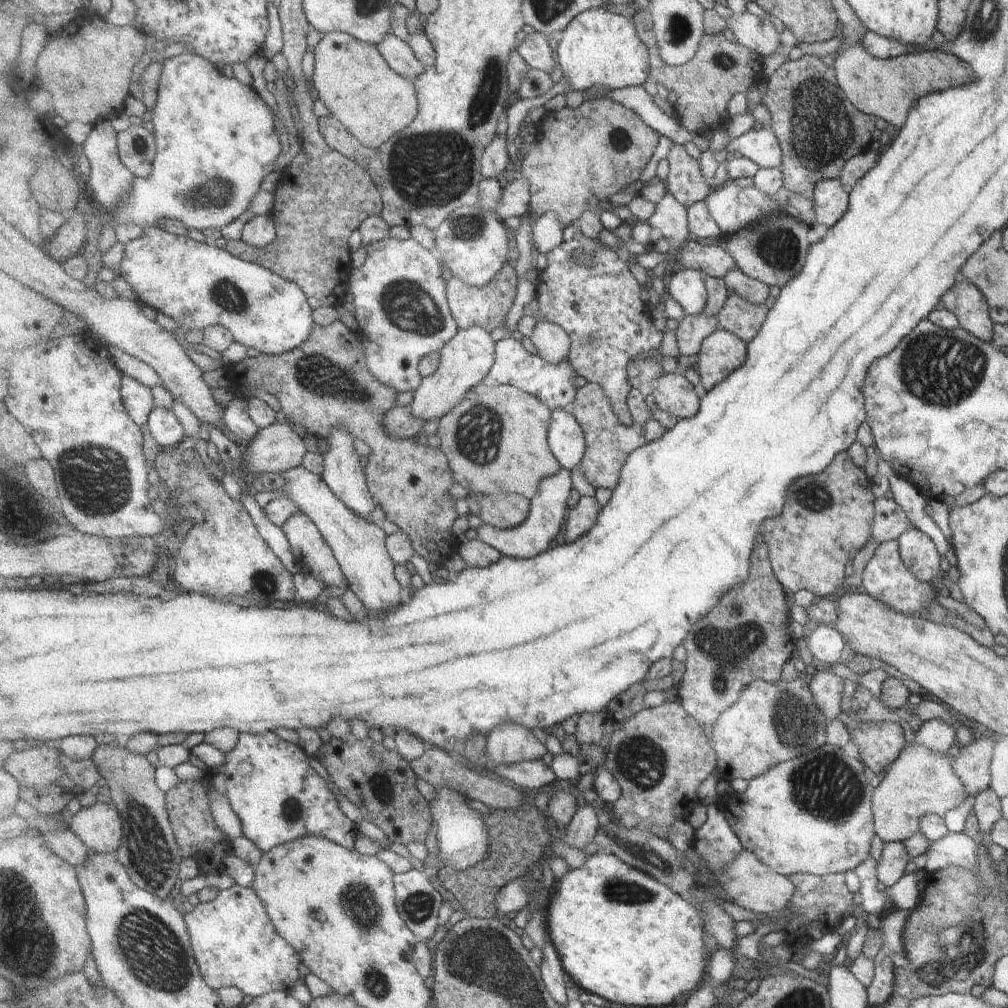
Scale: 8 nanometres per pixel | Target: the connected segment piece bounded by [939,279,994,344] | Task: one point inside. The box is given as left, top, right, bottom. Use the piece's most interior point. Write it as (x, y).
(962, 300)

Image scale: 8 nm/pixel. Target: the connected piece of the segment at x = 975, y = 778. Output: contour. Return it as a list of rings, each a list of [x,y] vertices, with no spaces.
[[[982,736],[971,741],[967,746],[959,747],[958,754],[953,756],[953,770],[961,779],[968,795],[984,791],[990,786],[988,766],[995,743],[995,736]]]

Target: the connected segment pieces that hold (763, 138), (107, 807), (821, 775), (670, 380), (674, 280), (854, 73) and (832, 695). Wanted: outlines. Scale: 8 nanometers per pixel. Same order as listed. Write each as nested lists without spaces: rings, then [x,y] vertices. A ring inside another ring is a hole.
[[[761,128],[749,130],[734,139],[728,146],[729,152],[737,150],[743,157],[756,162],[761,169],[779,169],[781,164],[779,139],[774,131]]]
[[[99,801],[90,807],[82,807],[72,818],[70,829],[75,832],[77,836],[80,836],[90,849],[98,853],[114,854],[123,842],[124,823],[125,820],[112,802],[105,803]]]
[[[825,744],[819,747],[819,752],[807,752],[783,766],[777,766],[766,775],[754,778],[743,793],[728,794],[721,801],[722,809],[744,848],[754,852],[780,875],[789,878],[795,873],[818,877],[843,874],[854,871],[870,856],[869,843],[876,835],[870,807],[873,788],[868,777],[865,766],[859,760],[845,754],[839,747]]]
[[[667,373],[657,377],[658,382],[652,394],[661,410],[680,419],[692,419],[699,414],[701,399],[694,384],[685,374]]]
[[[683,268],[666,277],[667,292],[682,307],[685,315],[697,316],[707,306],[709,295],[706,281],[703,281],[704,275],[700,270]]]
[[[859,42],[842,50],[841,56],[835,52],[832,66],[847,100],[862,113],[883,118],[898,129],[903,126],[908,110],[919,97],[963,86],[975,78],[964,60],[939,49],[925,48],[886,59],[873,58]]]
[[[827,668],[809,671],[809,674],[811,675],[810,693],[814,697],[814,702],[822,711],[822,716],[832,721],[840,713],[839,700],[843,681]]]

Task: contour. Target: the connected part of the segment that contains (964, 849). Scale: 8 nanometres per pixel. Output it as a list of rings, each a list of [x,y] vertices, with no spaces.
[[[949,831],[926,848],[923,870],[927,875],[951,865],[971,870],[978,864],[978,846],[969,835]]]

